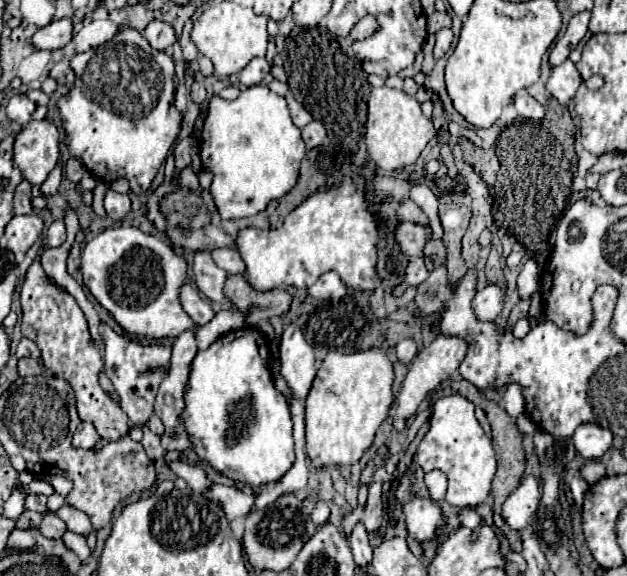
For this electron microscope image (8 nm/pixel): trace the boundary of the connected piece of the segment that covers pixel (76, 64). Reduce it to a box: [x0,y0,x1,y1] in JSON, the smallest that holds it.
[58,29,182,193]

